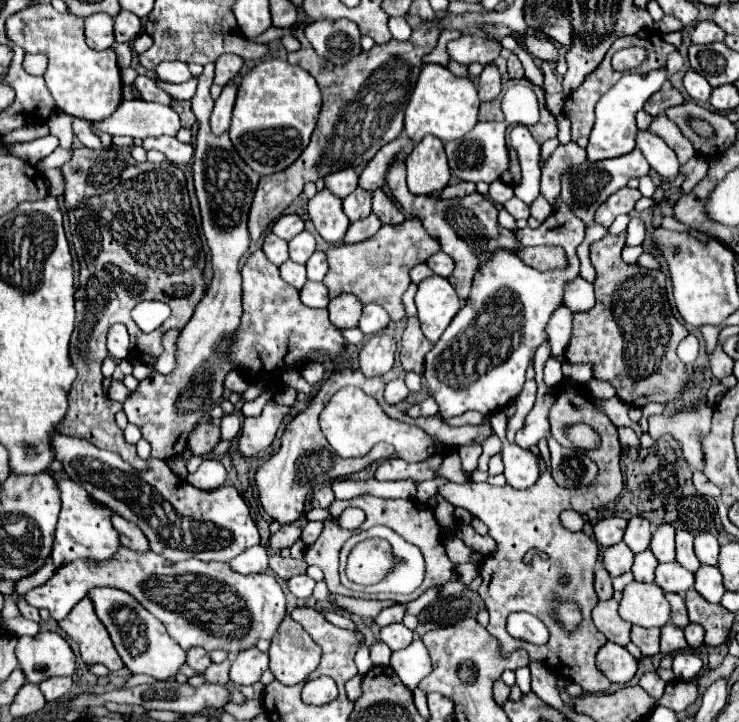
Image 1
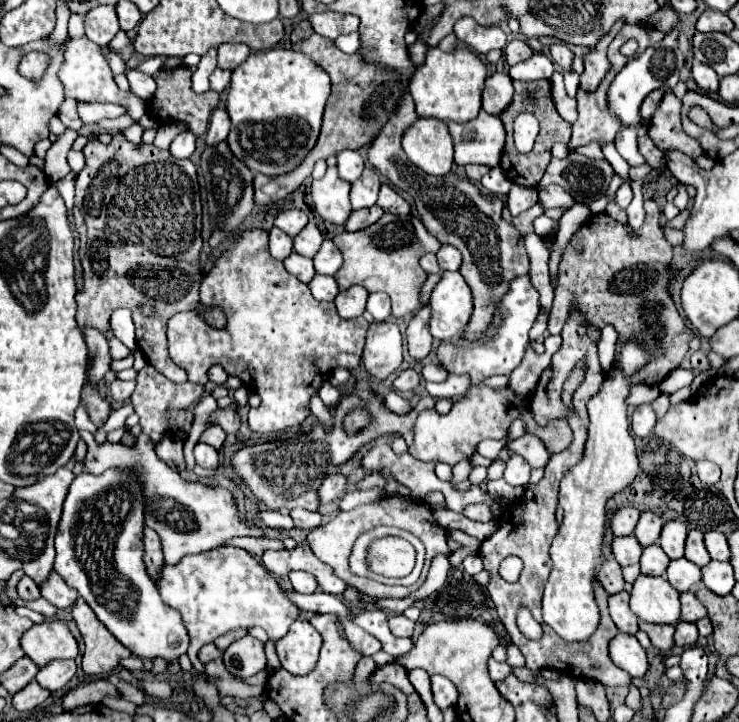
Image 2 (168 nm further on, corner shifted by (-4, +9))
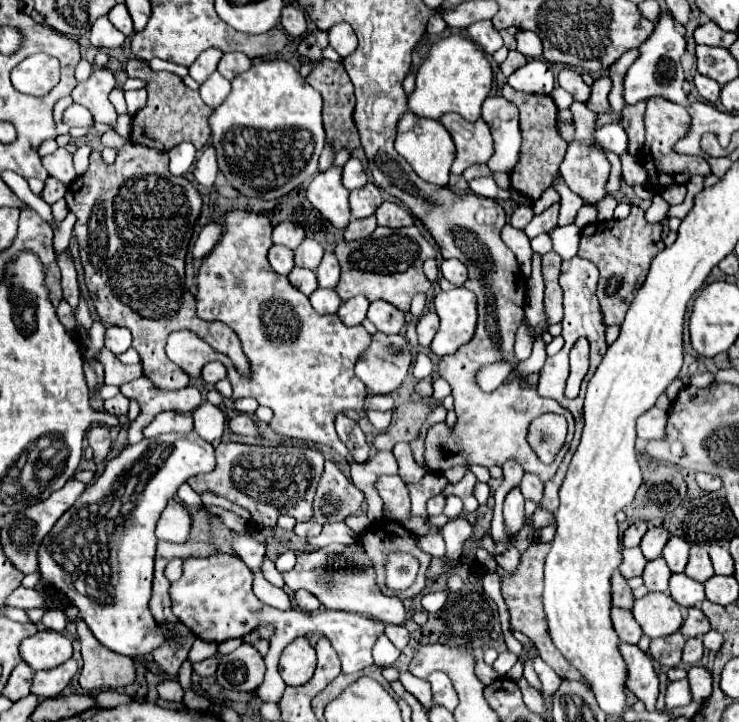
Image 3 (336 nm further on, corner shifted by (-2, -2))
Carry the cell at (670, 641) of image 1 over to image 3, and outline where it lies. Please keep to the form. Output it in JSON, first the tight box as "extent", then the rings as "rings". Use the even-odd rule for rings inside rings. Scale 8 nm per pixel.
{"extent":[683,637,703,665],"rings":[[[697,637],[687,639],[687,643],[683,647],[683,661],[687,665],[693,665],[693,663],[701,661],[701,657],[703,657],[703,643],[701,643],[701,639],[697,639]]]}

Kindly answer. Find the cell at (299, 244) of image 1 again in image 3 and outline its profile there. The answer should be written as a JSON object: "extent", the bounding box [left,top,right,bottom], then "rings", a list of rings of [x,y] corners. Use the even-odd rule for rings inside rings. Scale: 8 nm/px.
{"extent":[295,239,323,271],"rings":[[[303,239],[303,243],[295,249],[295,265],[315,271],[321,263],[323,247],[315,239]]]}

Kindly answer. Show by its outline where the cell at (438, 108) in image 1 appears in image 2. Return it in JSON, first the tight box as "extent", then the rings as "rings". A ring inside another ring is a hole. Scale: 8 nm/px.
{"extent":[409,48,487,122],"rings":[[[429,48],[425,62],[415,70],[409,82],[417,116],[423,118],[433,116],[443,122],[473,120],[481,110],[481,92],[483,92],[485,78],[487,78],[487,66],[477,52],[469,48],[455,48],[453,52]]]}

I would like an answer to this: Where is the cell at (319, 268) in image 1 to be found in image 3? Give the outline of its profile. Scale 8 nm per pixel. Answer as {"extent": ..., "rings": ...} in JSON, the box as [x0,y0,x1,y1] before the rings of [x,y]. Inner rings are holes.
{"extent":[315,253,339,287],"rings":[[[325,253],[321,265],[315,269],[315,275],[319,279],[319,287],[335,287],[339,281],[339,263],[333,253]]]}

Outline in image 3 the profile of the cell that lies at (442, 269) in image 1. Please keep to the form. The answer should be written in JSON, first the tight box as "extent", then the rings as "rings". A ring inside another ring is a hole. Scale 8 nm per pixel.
{"extent":[441,259,467,285],"rings":[[[447,259],[441,263],[441,275],[451,281],[453,285],[463,285],[467,279],[467,269],[459,259]]]}

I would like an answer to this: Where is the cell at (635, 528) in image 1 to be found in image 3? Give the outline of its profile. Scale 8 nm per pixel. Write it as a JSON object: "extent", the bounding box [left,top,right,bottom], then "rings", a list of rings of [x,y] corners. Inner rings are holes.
{"extent":[639,527,669,561],"rings":[[[651,527],[651,529],[643,535],[641,545],[639,545],[641,551],[643,551],[643,555],[645,555],[645,559],[651,561],[651,559],[659,557],[661,551],[663,551],[663,547],[665,547],[665,543],[667,543],[667,539],[669,539],[669,533],[667,533],[665,529],[661,529],[661,527]]]}

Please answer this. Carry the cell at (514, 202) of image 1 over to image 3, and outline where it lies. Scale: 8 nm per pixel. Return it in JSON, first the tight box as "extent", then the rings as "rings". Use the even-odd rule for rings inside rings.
{"extent":[511,203,533,229],"rings":[[[519,203],[517,205],[517,209],[513,211],[513,215],[511,215],[511,225],[513,227],[517,227],[517,229],[525,229],[527,227],[527,223],[533,219],[533,207],[529,207],[529,205],[525,205],[525,203]]]}

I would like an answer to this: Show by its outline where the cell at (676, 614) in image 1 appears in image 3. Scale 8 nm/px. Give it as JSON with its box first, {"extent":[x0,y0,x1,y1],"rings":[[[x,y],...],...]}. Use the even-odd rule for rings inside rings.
{"extent":[681,607,709,639],"rings":[[[689,607],[685,609],[685,621],[681,625],[681,633],[689,639],[689,637],[701,637],[709,631],[709,621],[703,615],[703,611],[699,607]]]}

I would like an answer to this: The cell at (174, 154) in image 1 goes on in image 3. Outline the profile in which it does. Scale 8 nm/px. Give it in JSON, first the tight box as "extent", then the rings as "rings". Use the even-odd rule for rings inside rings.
{"extent":[167,141,195,175],"rings":[[[187,141],[179,143],[177,147],[169,149],[167,153],[169,153],[169,159],[171,159],[169,169],[171,169],[173,175],[185,175],[195,161],[195,147]]]}

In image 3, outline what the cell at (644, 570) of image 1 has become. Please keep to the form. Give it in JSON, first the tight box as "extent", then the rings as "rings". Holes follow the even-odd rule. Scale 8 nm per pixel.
{"extent":[641,557,671,591],"rings":[[[657,557],[645,565],[645,571],[641,577],[649,591],[667,591],[667,581],[671,577],[671,571],[669,571],[665,559]]]}

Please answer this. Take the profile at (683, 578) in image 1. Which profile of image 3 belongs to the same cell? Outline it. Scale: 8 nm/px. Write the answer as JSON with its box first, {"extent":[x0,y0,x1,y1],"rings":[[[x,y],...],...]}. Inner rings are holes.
{"extent":[669,573,705,607],"rings":[[[675,573],[669,579],[669,593],[681,607],[693,607],[699,605],[705,599],[703,585],[685,573]]]}

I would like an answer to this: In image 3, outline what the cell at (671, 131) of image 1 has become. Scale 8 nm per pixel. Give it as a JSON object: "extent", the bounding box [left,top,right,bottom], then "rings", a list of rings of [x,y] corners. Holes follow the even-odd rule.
{"extent":[643,97,709,187],"rings":[[[651,97],[647,99],[647,111],[645,111],[645,143],[643,143],[643,167],[649,173],[649,181],[653,187],[667,187],[673,183],[687,183],[693,175],[705,175],[709,173],[709,165],[701,156],[679,155],[673,151],[673,145],[687,133],[689,129],[689,111],[687,107],[681,107],[673,101],[667,101],[663,97]]]}

